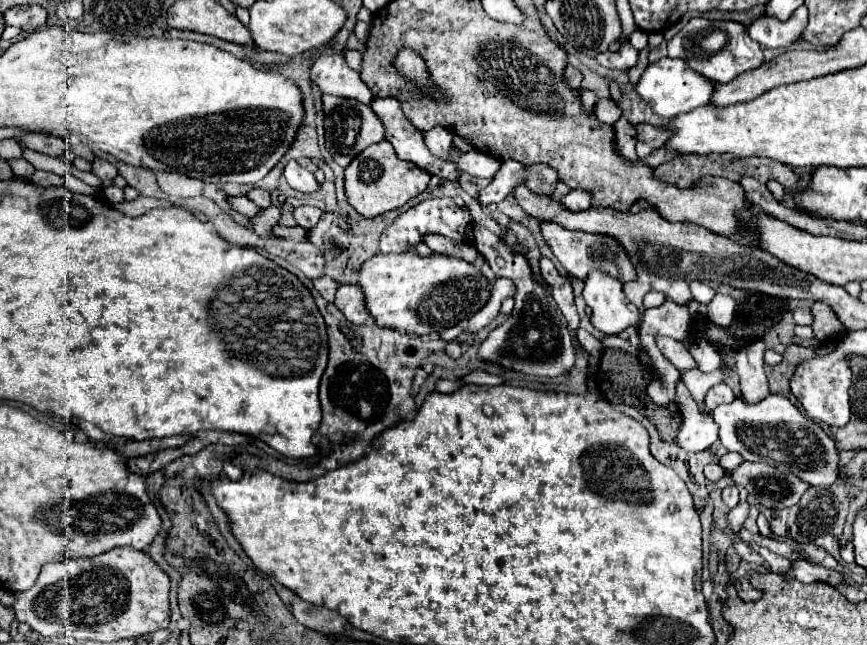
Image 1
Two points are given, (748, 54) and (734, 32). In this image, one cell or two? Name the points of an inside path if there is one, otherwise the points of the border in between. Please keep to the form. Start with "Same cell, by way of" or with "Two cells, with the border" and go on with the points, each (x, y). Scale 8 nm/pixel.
Same cell, by way of (741, 43)

